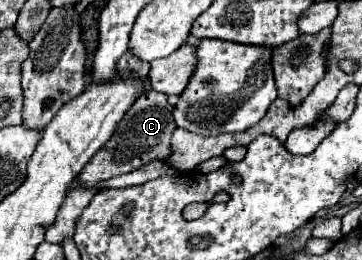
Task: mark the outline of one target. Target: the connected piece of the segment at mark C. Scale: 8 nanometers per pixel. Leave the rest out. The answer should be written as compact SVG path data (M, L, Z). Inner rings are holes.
M146 91L140 95L130 111L126 111L122 123L114 129L114 135L106 141L106 145L86 163L84 171L76 177L76 185L80 187L96 187L100 181L112 179L116 175L130 173L134 169L140 169L142 165L154 161L154 159L166 159L170 155L170 139L176 129L176 123L172 119L172 105L168 103L168 97L158 91Z

